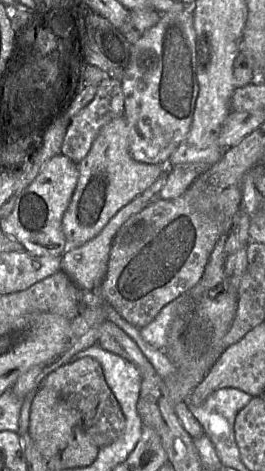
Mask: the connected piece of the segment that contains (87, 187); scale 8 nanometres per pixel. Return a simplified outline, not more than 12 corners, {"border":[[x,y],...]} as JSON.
{"border":[[124,116],[78,163],[67,249],[95,238],[162,175],[132,158]]}

